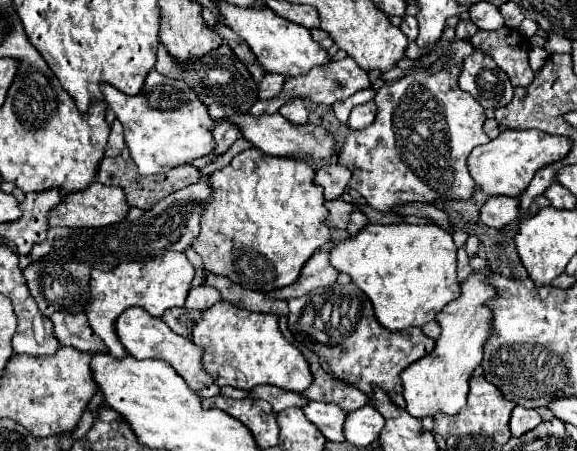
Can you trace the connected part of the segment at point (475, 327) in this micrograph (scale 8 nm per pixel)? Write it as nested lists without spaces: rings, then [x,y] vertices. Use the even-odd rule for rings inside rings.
[[[492,270],[474,272],[464,284],[462,294],[458,300],[450,302],[438,316],[436,322],[442,328],[440,338],[436,340],[434,352],[420,358],[418,362],[410,364],[402,374],[402,386],[404,386],[404,400],[406,410],[414,418],[426,418],[434,414],[458,414],[460,408],[466,406],[468,396],[468,380],[472,376],[472,370],[480,366],[482,360],[482,348],[486,342],[486,336],[490,336],[492,326],[492,314],[484,306],[488,298],[492,298],[496,292],[492,286],[484,282],[484,278],[492,274]]]

